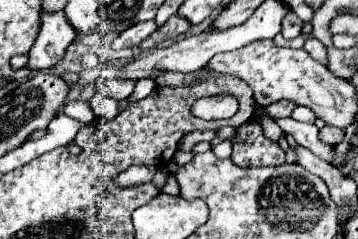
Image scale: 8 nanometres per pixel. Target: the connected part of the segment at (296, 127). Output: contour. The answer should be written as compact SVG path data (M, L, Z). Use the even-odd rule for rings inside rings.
M274 117L274 121L280 125L280 129L286 133L286 135L292 135L296 139L298 145L310 149L314 155L318 155L320 159L332 159L332 147L322 143L318 139L318 127L316 125L308 125L308 123L300 123L300 121L294 121L292 117Z

